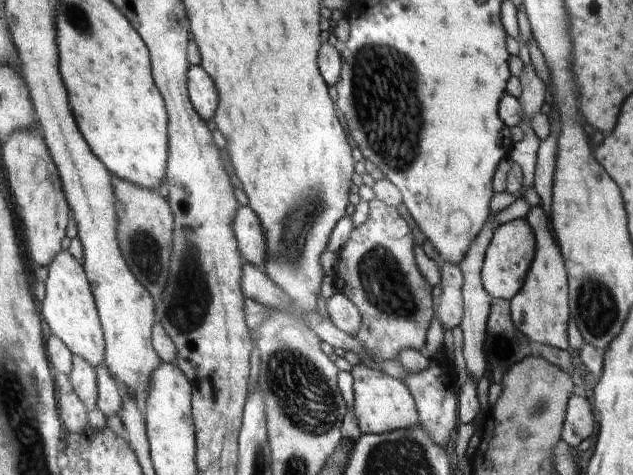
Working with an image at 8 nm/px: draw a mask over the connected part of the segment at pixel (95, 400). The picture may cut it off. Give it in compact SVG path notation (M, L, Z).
M74 356L74 373L70 376L80 399L86 403L89 411L99 407L99 377L95 365L84 357Z

